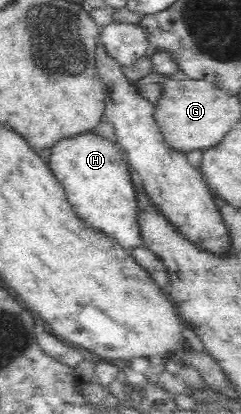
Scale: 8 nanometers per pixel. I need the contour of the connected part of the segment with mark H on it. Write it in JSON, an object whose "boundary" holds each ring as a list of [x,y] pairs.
{"boundary":[[[93,131],[64,137],[50,147],[50,170],[64,186],[68,202],[76,216],[108,239],[118,242],[124,250],[143,246],[143,234],[138,223],[138,196],[135,175],[122,149],[115,140],[102,138]]]}

